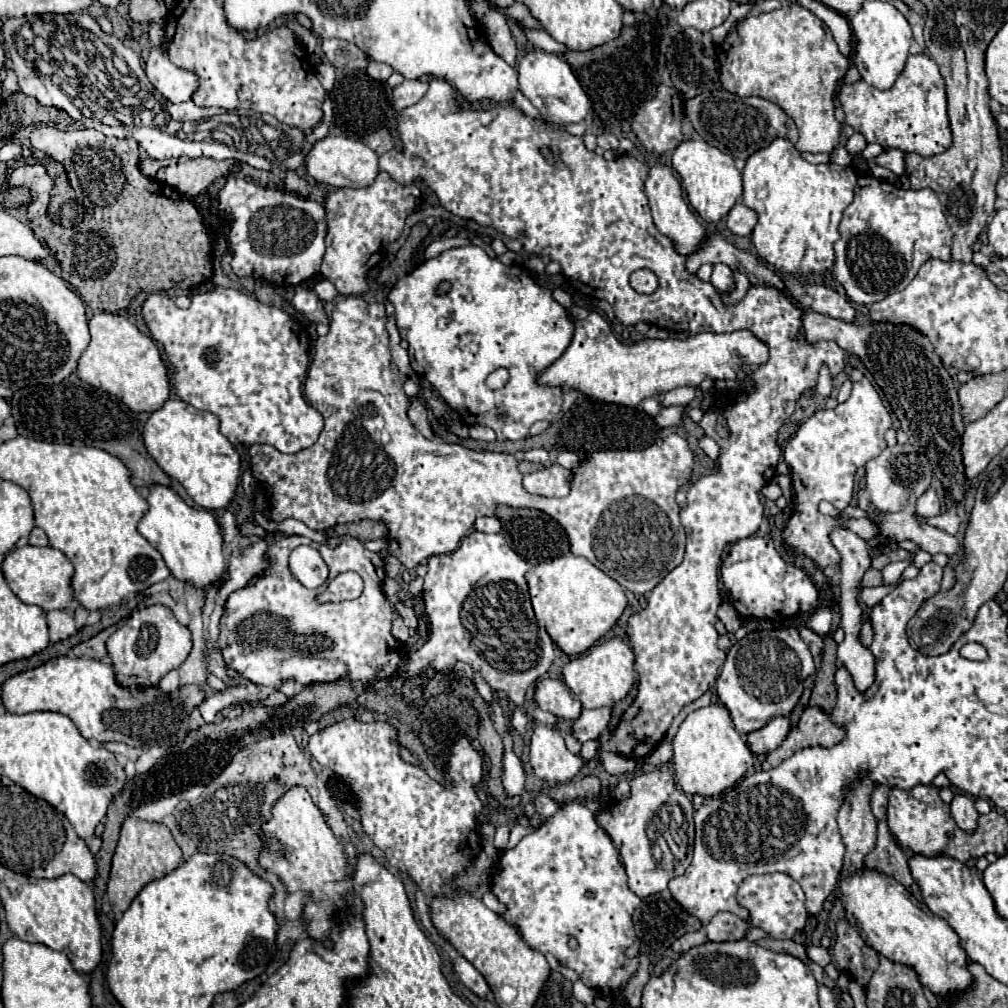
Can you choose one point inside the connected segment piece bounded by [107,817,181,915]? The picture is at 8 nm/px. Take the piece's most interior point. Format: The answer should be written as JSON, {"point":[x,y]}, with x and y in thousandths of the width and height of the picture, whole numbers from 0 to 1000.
{"point":[145,844]}

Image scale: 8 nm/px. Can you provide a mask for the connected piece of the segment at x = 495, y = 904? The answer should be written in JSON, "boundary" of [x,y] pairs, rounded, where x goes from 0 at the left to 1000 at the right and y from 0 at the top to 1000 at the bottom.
{"boundary":[[[481,886],[481,888],[479,888],[479,896],[481,896],[487,904],[491,904],[491,906],[495,906],[495,908],[499,908],[499,906],[503,904],[503,898],[499,898],[489,886]]]}

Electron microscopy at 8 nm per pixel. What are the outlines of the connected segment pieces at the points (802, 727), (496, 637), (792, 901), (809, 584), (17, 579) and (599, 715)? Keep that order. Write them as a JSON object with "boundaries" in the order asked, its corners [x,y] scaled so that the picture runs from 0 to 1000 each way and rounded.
{"boundaries":[[[[803,701],[795,709],[791,721],[783,725],[781,733],[757,753],[755,763],[757,765],[767,763],[775,755],[779,755],[781,751],[785,751],[787,747],[791,747],[791,745],[795,745],[799,741],[813,741],[813,739],[814,741],[826,741],[834,733],[836,733],[836,723],[828,721],[824,717],[822,709],[818,709],[814,703]]],[[[469,527],[467,531],[459,533],[457,543],[443,551],[432,551],[426,553],[424,559],[424,570],[420,580],[420,596],[422,596],[422,610],[428,620],[428,634],[424,640],[420,640],[414,650],[418,656],[412,656],[412,648],[406,648],[402,652],[400,664],[396,664],[396,670],[414,670],[422,660],[432,662],[434,666],[445,666],[449,664],[451,656],[465,658],[471,666],[479,670],[479,674],[491,684],[491,686],[503,686],[507,695],[511,697],[511,713],[509,721],[515,727],[517,733],[521,733],[525,711],[519,705],[521,686],[527,678],[543,670],[549,654],[551,654],[551,640],[543,630],[535,628],[533,614],[529,610],[529,602],[525,596],[523,576],[521,568],[525,566],[525,559],[521,559],[499,535],[497,529],[475,529]]],[[[759,866],[759,868],[743,868],[733,884],[731,894],[743,904],[745,920],[755,920],[767,932],[785,932],[789,924],[799,920],[801,904],[799,904],[799,888],[789,872],[779,866]]],[[[739,533],[725,541],[723,551],[715,559],[717,580],[725,588],[725,598],[733,612],[787,612],[791,608],[807,606],[813,600],[813,590],[807,576],[787,559],[779,557],[765,535]]],[[[25,541],[23,545],[11,547],[3,561],[1,566],[13,584],[13,588],[23,596],[41,602],[43,606],[64,606],[72,598],[72,584],[70,584],[70,574],[72,574],[72,559],[66,555],[64,549],[53,545],[53,543],[33,543]]],[[[594,701],[588,705],[578,705],[570,715],[568,715],[568,729],[580,737],[586,733],[592,733],[602,721],[606,713],[606,701]]]]}

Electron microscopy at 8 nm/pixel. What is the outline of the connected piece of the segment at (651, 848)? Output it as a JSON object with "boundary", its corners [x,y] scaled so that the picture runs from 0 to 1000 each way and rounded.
{"boundary":[[[658,763],[626,771],[626,791],[610,797],[592,809],[594,818],[602,824],[612,840],[624,870],[624,882],[634,890],[644,890],[662,882],[662,876],[678,868],[688,850],[688,797],[672,783],[668,769]]]}

